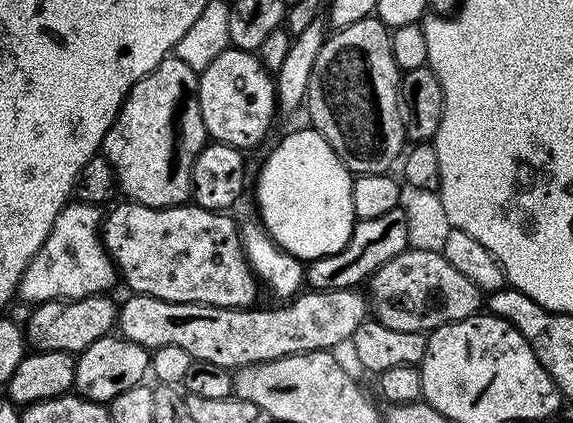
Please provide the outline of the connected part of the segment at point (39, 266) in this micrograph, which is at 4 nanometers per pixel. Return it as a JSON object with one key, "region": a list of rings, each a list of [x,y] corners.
{"region":[[[78,201],[68,202],[67,206],[61,209],[57,221],[53,221],[53,229],[49,233],[49,237],[45,237],[41,249],[37,249],[37,253],[29,261],[29,265],[21,277],[17,292],[20,300],[23,298],[27,305],[34,305],[48,303],[54,299],[80,299],[90,295],[102,295],[112,290],[110,287],[117,283],[117,270],[103,246],[101,212],[99,213],[99,211],[98,206]]]}

